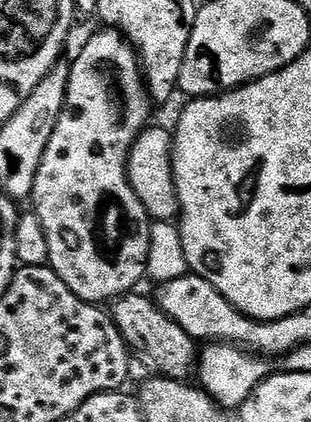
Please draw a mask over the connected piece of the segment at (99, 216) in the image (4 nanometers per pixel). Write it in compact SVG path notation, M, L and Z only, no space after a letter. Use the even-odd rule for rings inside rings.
M101 28L101 33L96 33L80 49L76 62L71 62L68 71L68 86L66 87L66 99L62 111L58 115L58 123L54 127L54 135L50 135L50 143L46 143L46 151L42 155L42 163L38 167L38 175L34 179L34 191L30 198L31 208L36 218L42 223L46 231L46 243L48 244L48 265L78 295L83 301L93 303L115 302L117 297L133 292L140 280L145 280L148 272L148 256L150 255L150 231L152 221L149 218L146 207L142 207L142 199L134 191L134 187L128 182L128 152L143 129L149 128L154 102L149 94L148 86L144 80L144 71L140 64L137 50L124 38L123 33L111 28Z

